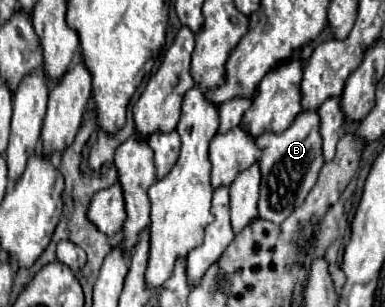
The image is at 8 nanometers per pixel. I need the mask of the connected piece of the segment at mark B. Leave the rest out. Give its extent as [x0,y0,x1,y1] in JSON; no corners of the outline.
[257,109,323,223]

